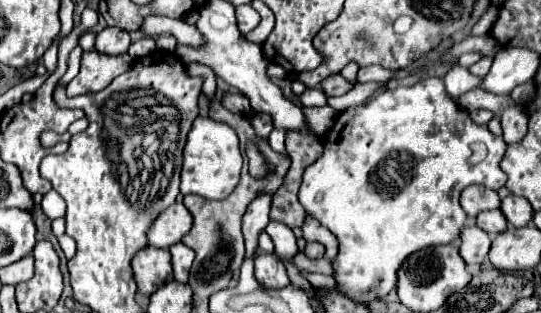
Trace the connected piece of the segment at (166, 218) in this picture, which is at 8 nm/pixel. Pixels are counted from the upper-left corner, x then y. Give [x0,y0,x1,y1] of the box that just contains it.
[147,203,193,249]

